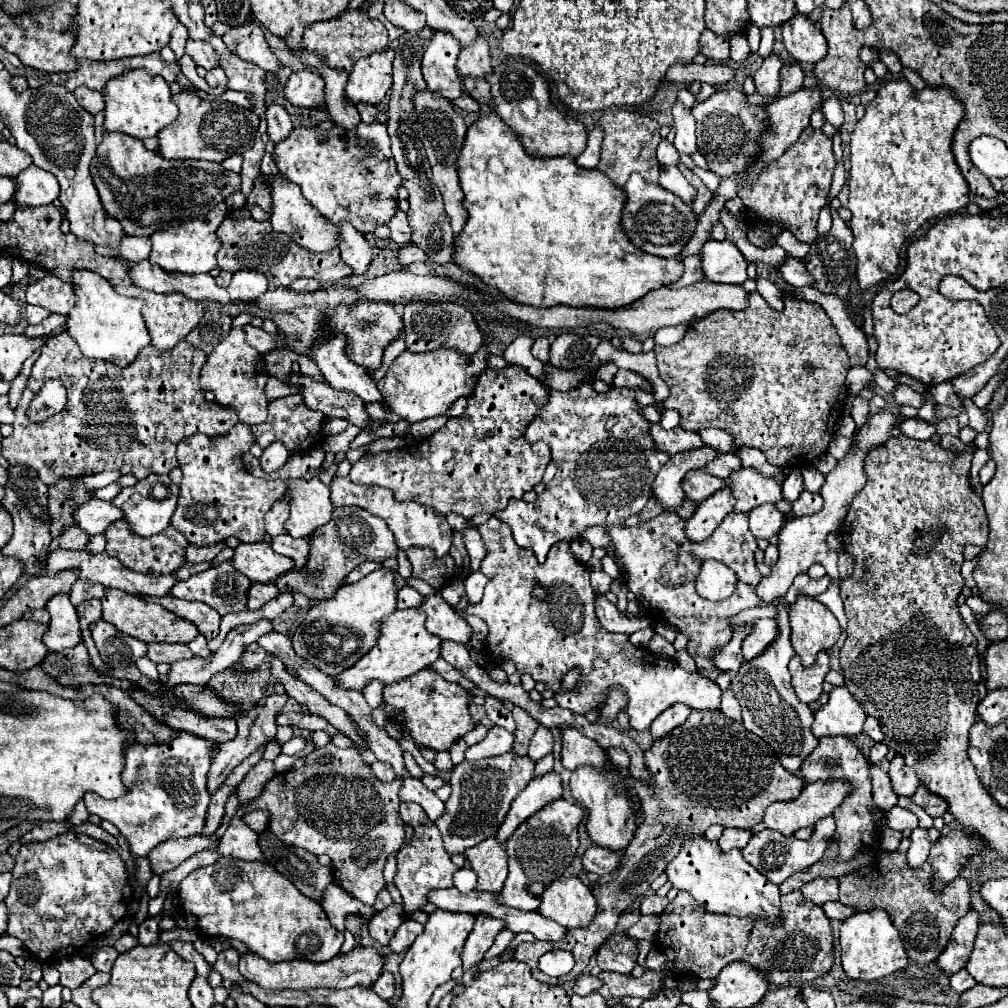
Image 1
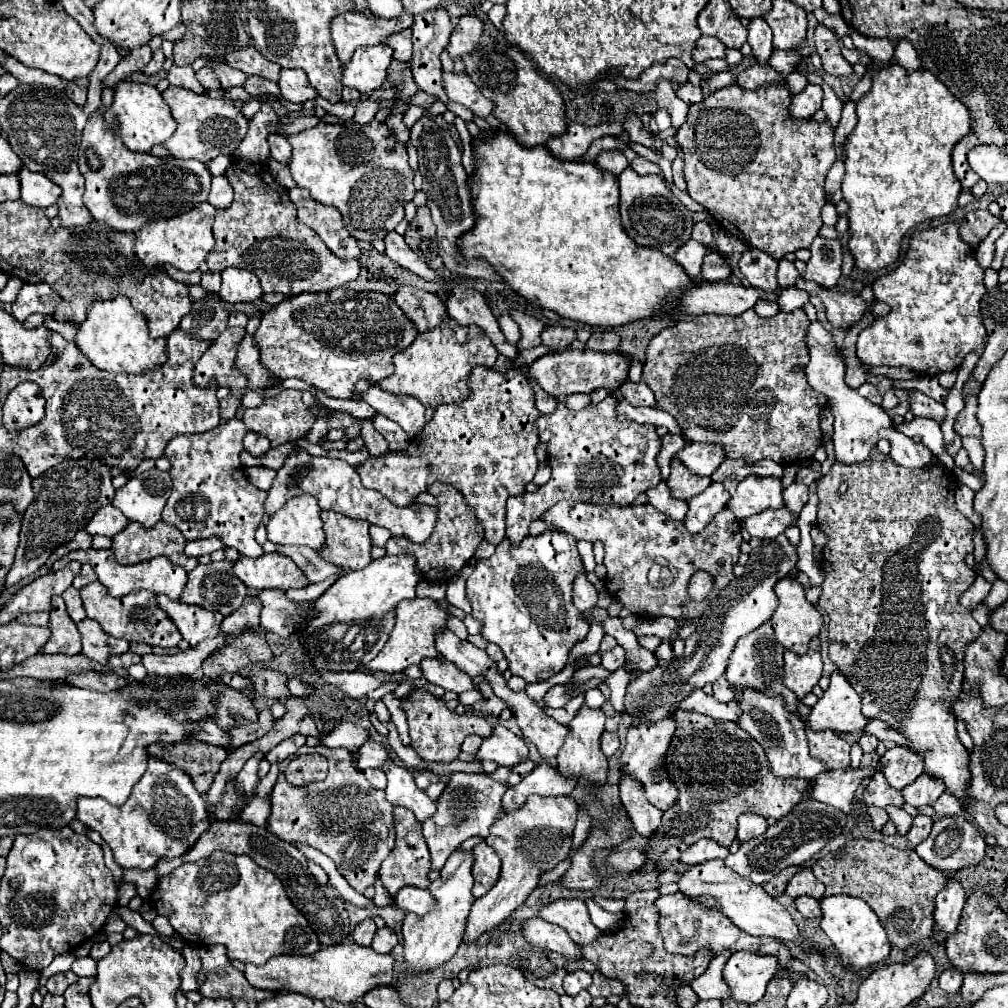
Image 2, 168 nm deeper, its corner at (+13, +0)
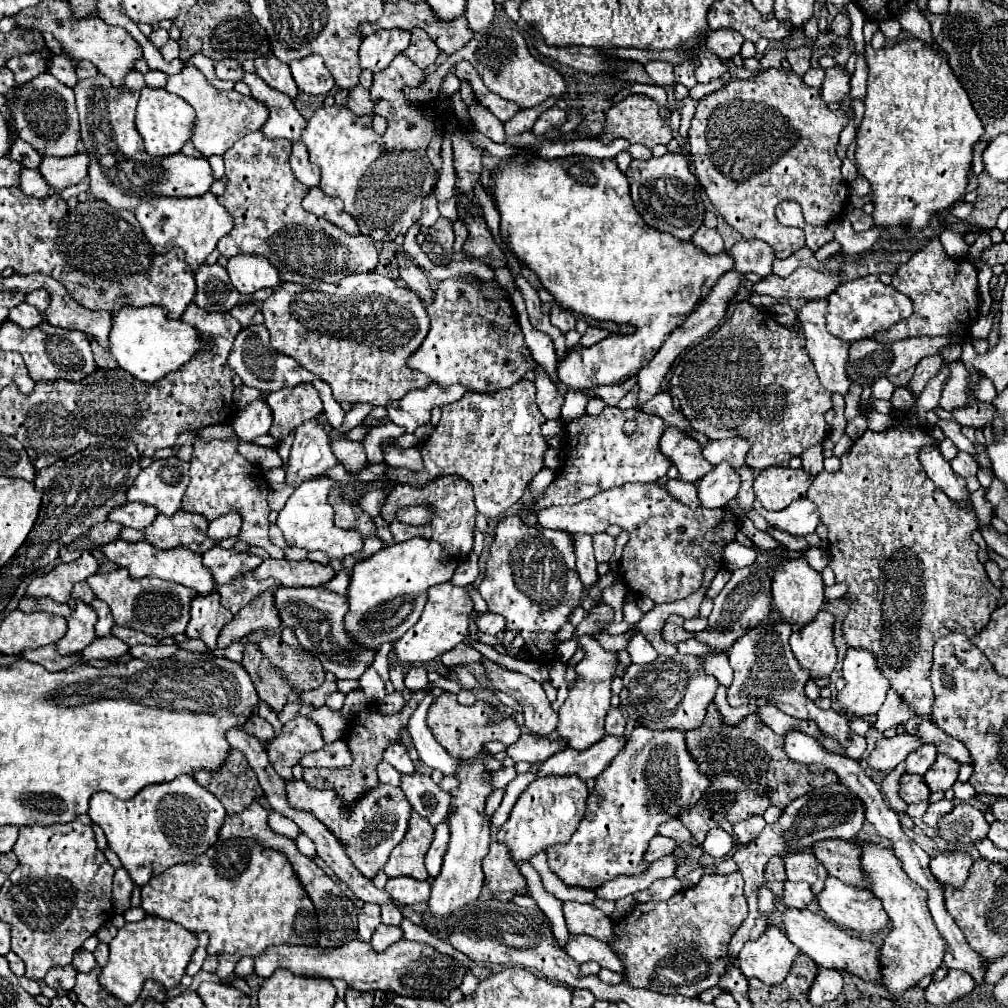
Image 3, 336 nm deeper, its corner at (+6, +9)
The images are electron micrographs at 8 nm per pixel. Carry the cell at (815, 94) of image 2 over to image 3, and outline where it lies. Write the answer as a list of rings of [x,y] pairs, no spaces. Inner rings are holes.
[[[833,66],[825,70],[825,82],[821,86],[821,98],[825,102],[841,102],[851,86],[849,86],[851,74],[845,70],[845,66]]]

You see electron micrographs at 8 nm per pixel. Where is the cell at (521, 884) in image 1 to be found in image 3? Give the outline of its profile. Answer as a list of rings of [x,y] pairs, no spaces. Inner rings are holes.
[[[543,776],[527,786],[527,790],[515,802],[509,820],[497,832],[497,840],[503,842],[517,864],[527,862],[533,854],[545,850],[549,844],[569,842],[577,830],[583,814],[589,790],[579,776]]]

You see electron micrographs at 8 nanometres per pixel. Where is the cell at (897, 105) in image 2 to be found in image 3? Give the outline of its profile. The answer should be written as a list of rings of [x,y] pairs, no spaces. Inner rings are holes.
[[[907,38],[907,40],[901,40],[901,42],[893,44],[893,46],[885,46],[885,48],[879,48],[879,50],[867,46],[865,48],[865,60],[867,60],[867,66],[869,66],[869,78],[867,78],[865,116],[863,116],[861,128],[857,132],[855,166],[857,166],[859,174],[865,176],[871,182],[871,196],[873,196],[873,204],[875,204],[873,218],[875,218],[875,224],[877,226],[883,226],[885,228],[885,232],[883,232],[881,238],[885,238],[885,240],[901,240],[903,234],[907,232],[905,230],[905,224],[909,224],[909,230],[911,232],[917,232],[917,230],[921,230],[921,228],[927,226],[927,222],[929,222],[931,216],[935,216],[941,210],[951,208],[965,194],[965,190],[967,190],[967,174],[971,170],[971,160],[973,160],[973,146],[983,136],[983,124],[981,124],[979,116],[975,114],[967,92],[963,90],[963,86],[955,78],[951,66],[947,64],[947,58],[941,56],[941,52],[935,50],[933,46],[929,46],[929,44],[921,42],[921,40],[915,40],[915,38]]]

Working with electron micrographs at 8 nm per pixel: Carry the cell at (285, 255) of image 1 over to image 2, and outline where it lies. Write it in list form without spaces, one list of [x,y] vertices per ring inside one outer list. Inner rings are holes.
[[[232,161],[226,177],[234,189],[234,203],[228,209],[216,211],[212,227],[216,245],[206,257],[210,271],[220,273],[228,267],[246,269],[260,277],[264,293],[278,291],[288,297],[304,291],[330,291],[358,277],[358,261],[334,257],[324,241],[296,219],[288,191],[270,175],[266,163]]]

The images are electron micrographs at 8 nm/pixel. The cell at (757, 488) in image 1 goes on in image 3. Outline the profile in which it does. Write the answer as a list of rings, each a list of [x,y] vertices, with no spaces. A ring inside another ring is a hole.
[[[773,466],[765,468],[755,478],[755,496],[763,504],[765,510],[783,510],[791,502],[805,498],[809,486],[813,484],[813,478],[803,468],[793,470],[787,466]]]

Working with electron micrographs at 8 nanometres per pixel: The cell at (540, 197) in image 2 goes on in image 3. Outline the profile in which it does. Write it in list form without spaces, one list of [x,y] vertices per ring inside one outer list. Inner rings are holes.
[[[521,154],[517,156],[515,160],[511,162],[505,162],[503,168],[499,168],[497,174],[491,176],[491,184],[489,184],[489,190],[491,194],[495,196],[497,200],[497,208],[499,208],[499,214],[501,214],[501,238],[503,242],[507,244],[507,248],[517,256],[517,260],[525,266],[529,266],[541,280],[543,288],[555,296],[555,300],[569,312],[575,312],[575,314],[581,314],[581,316],[589,316],[589,318],[595,318],[595,320],[611,320],[611,322],[621,322],[621,324],[633,324],[637,330],[633,332],[633,336],[621,336],[621,338],[607,338],[603,342],[597,342],[589,348],[581,348],[581,346],[575,346],[569,350],[569,356],[565,356],[565,360],[559,362],[559,378],[561,382],[565,382],[569,388],[573,390],[585,390],[585,388],[593,388],[593,386],[603,386],[603,384],[619,384],[619,382],[625,382],[627,378],[633,378],[637,376],[637,372],[653,358],[653,354],[661,348],[661,344],[665,342],[665,338],[677,328],[683,324],[683,320],[697,306],[697,302],[701,302],[709,290],[715,286],[715,282],[733,268],[733,258],[727,254],[727,252],[721,252],[721,254],[707,254],[703,252],[701,248],[697,248],[693,242],[685,240],[677,240],[665,232],[659,232],[659,230],[653,230],[651,226],[645,224],[645,220],[641,220],[639,212],[635,210],[633,206],[633,200],[631,200],[631,194],[629,194],[629,182],[627,182],[627,176],[617,168],[617,162],[611,160],[611,158],[591,158],[591,156],[567,156],[567,158],[557,158],[557,160],[541,160],[541,158],[531,158],[527,154]]]

